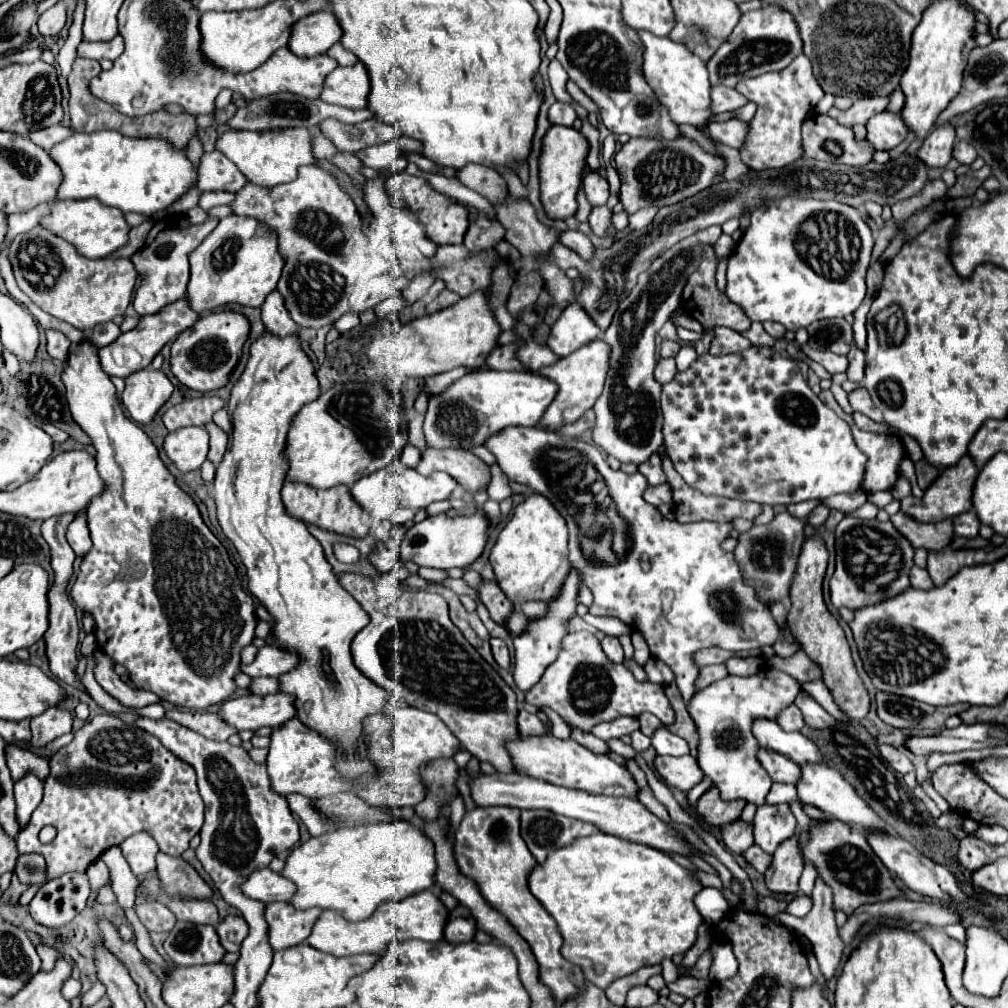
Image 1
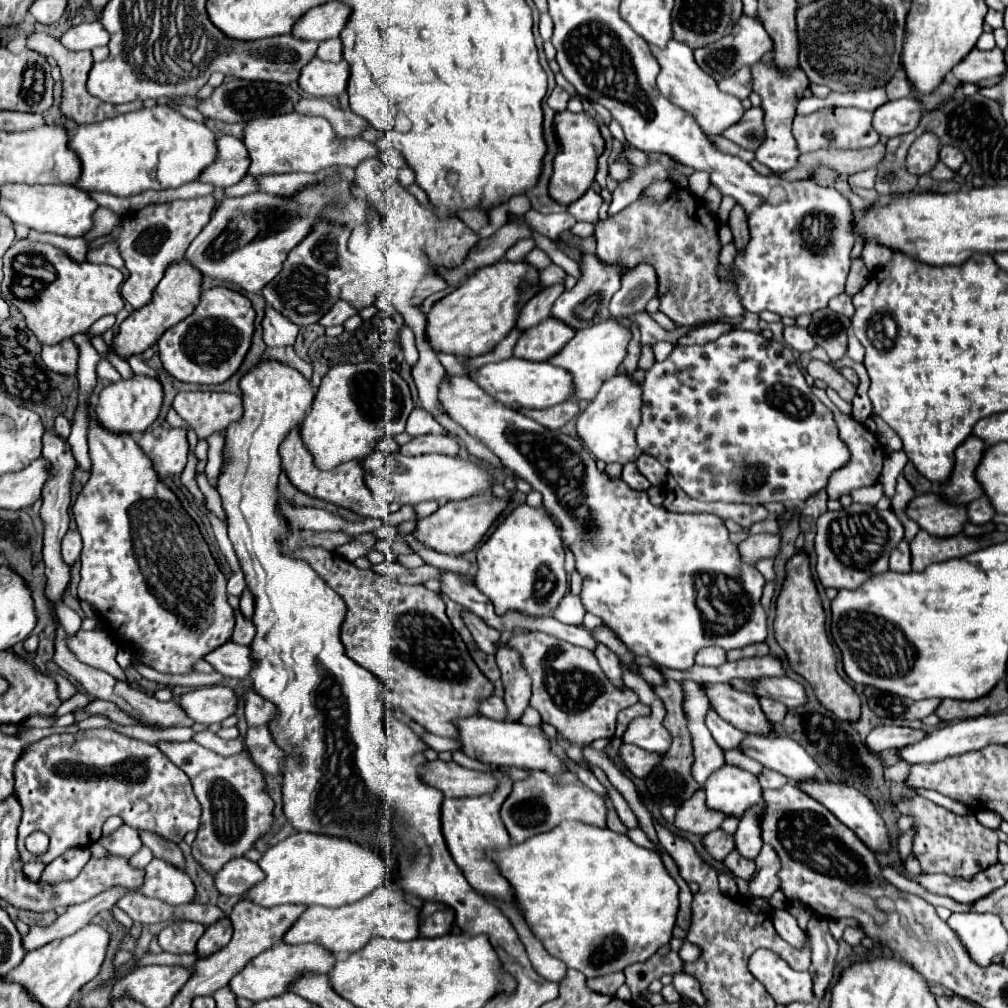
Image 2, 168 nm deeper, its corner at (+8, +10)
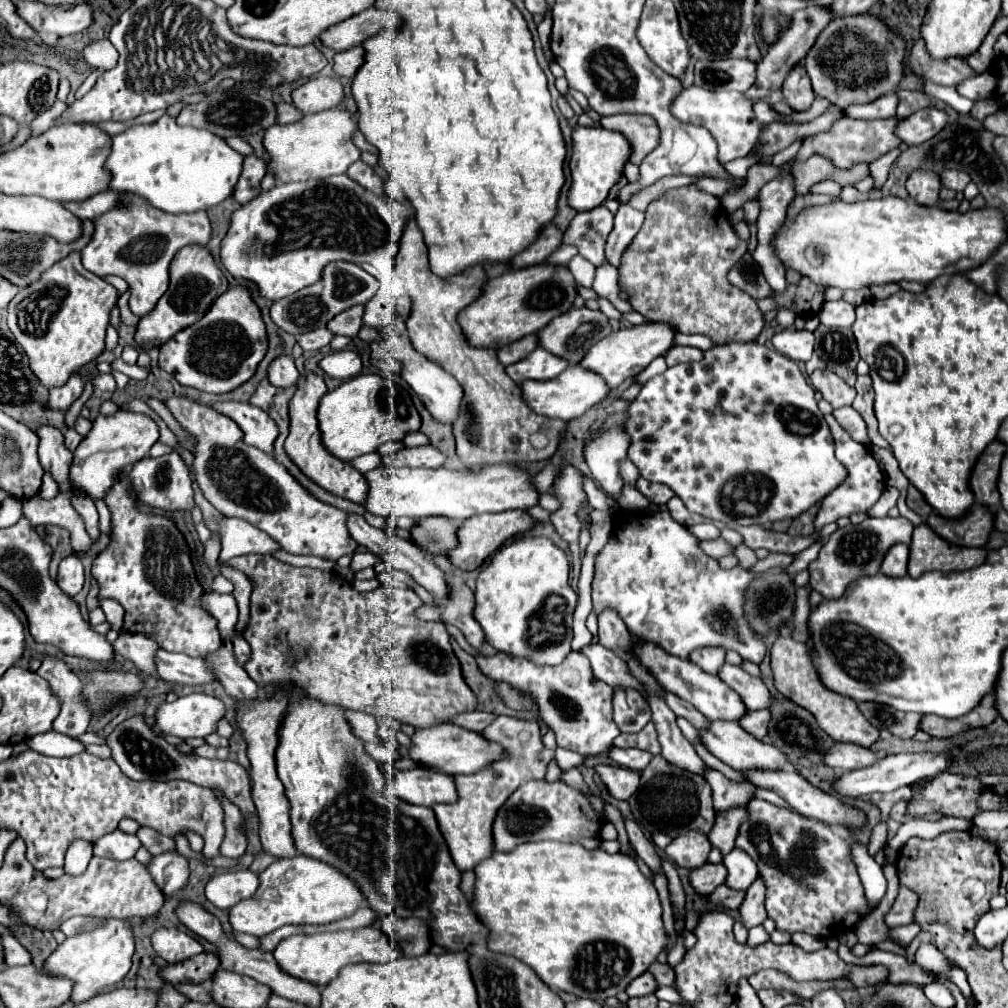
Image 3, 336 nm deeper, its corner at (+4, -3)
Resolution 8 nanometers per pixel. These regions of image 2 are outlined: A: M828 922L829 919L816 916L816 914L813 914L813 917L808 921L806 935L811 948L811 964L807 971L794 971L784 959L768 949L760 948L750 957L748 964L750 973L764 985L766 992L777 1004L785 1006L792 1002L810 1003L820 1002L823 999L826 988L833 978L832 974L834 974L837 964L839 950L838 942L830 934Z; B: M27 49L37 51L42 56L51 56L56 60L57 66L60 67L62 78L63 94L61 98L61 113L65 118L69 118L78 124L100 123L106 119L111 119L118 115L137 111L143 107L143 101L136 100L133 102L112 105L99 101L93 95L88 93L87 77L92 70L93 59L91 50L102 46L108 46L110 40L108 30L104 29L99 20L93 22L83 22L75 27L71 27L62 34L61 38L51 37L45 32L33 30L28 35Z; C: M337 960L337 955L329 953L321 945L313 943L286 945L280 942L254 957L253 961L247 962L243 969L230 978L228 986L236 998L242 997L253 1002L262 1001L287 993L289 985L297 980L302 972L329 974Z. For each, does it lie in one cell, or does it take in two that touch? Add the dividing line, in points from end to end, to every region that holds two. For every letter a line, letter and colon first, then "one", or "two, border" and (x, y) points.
A: two, border (806, 971), (811, 976), (812, 992), (816, 1000)
B: two, border (59, 38), (67, 48), (72, 50), (90, 50)
C: one

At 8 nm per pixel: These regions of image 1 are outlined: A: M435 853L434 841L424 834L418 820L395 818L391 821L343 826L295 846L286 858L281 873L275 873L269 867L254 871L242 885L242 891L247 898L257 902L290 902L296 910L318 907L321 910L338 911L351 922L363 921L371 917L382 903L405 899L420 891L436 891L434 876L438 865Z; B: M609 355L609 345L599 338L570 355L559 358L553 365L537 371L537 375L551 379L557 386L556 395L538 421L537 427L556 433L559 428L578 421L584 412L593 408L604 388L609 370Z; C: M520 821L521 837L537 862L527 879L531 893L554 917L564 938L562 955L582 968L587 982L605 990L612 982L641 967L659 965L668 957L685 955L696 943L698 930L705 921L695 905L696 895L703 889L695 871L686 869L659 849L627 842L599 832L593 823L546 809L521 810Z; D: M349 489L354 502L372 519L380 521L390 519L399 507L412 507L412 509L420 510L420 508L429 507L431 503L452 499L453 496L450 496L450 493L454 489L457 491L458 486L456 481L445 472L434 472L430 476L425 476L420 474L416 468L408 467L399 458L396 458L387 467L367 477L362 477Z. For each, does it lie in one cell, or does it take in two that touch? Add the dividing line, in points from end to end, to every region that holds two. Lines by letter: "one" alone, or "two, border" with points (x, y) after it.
A: two, border (281, 873), (283, 877), (289, 879), (296, 887), (290, 901)
B: one
C: two, border (599, 832), (581, 836), (570, 844), (558, 847), (543, 862), (537, 864)
D: one

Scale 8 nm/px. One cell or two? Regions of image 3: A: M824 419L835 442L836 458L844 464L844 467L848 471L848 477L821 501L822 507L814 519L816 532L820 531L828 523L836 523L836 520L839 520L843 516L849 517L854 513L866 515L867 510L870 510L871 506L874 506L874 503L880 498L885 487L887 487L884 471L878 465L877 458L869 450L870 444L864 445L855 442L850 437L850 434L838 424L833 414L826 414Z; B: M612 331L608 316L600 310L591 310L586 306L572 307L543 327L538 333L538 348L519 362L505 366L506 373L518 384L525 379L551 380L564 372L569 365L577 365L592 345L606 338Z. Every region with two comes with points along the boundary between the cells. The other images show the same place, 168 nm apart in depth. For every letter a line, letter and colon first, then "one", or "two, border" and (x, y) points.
A: one
B: two, border (539, 346), (559, 357), (563, 357), (569, 364)

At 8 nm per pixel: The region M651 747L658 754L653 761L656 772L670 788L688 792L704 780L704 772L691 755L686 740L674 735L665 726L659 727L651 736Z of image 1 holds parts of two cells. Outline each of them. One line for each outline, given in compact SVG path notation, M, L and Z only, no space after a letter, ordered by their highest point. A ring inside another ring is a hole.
M665 726L659 727L651 736L651 747L654 747L658 756L681 756L691 754L690 747L685 739L674 735Z
M691 754L681 756L657 756L653 761L658 776L670 788L688 792L704 780L704 772Z

